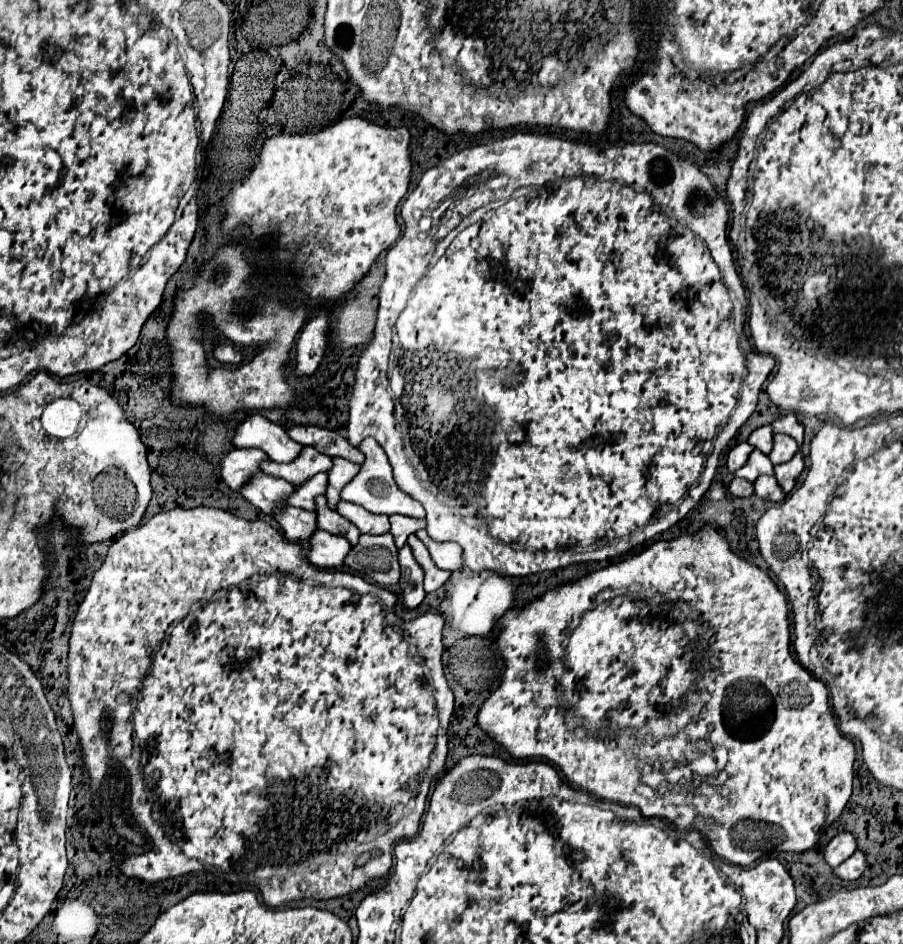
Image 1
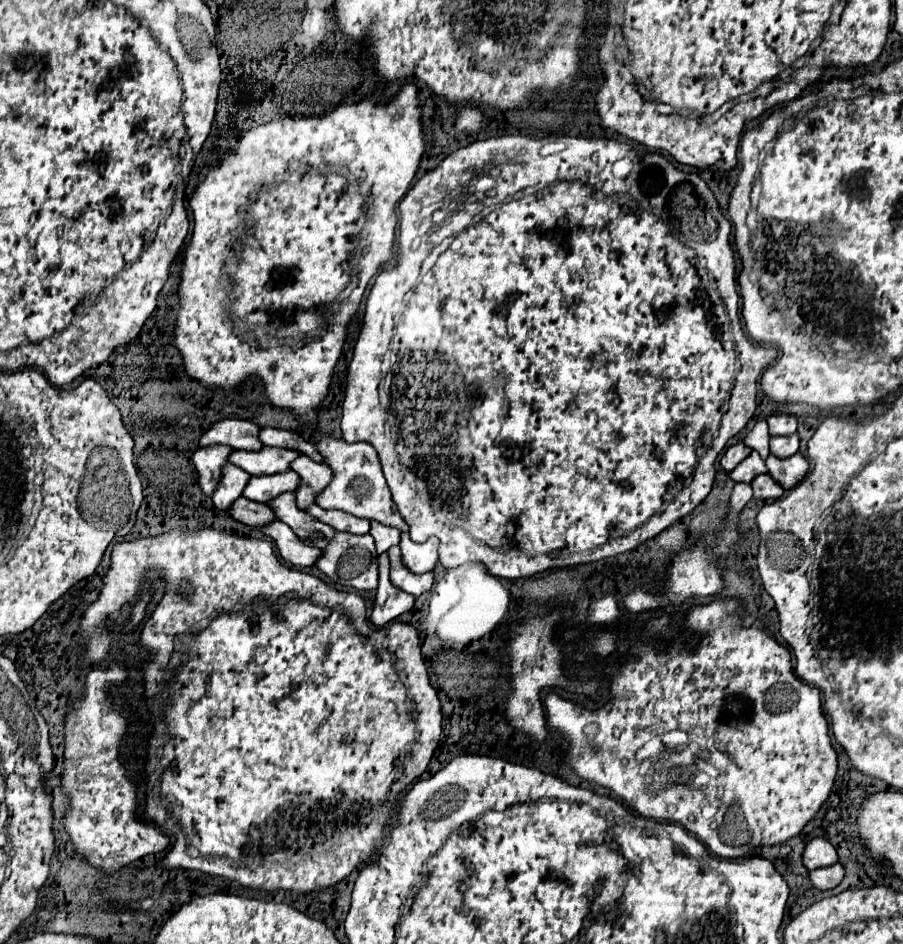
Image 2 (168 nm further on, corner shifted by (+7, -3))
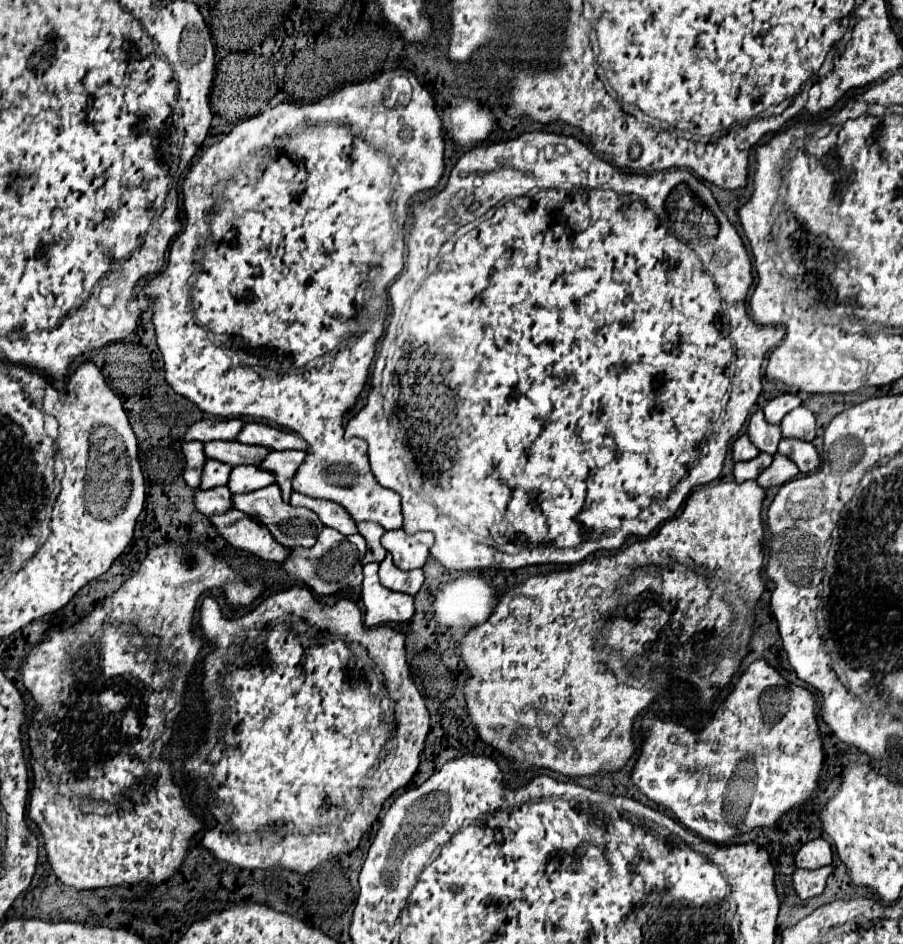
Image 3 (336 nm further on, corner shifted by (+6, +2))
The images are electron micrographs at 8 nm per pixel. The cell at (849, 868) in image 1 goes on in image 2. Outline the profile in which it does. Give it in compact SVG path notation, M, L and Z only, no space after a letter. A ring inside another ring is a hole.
M833 864L827 868L817 868L809 872L809 880L813 884L813 888L817 890L831 890L835 888L841 880L843 880L843 866L841 864Z

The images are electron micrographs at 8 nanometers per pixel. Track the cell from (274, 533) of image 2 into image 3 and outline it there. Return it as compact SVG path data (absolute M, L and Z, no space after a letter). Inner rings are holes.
M238 509L228 511L226 515L210 517L210 521L216 525L218 533L234 547L254 553L260 559L266 561L286 561L290 557L290 549L280 545L274 535L264 527L262 521L254 519L252 515L246 515Z

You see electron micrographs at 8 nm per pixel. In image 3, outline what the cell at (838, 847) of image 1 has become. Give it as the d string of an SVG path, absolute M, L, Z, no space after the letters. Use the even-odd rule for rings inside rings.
M812 839L806 845L802 845L802 849L796 853L794 863L796 867L802 867L802 869L818 869L824 865L830 865L832 847L824 839Z

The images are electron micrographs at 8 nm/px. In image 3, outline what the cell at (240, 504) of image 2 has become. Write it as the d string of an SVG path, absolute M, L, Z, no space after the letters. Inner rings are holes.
M214 487L210 491L198 491L196 493L196 507L204 515L224 515L234 507L232 493L228 487Z

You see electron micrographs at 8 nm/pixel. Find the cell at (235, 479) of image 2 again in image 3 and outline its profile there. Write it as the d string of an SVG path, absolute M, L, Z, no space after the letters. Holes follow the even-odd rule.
M208 459L206 461L206 471L202 473L202 485L200 485L200 489L202 491L208 491L208 489L220 487L220 485L228 485L230 471L232 471L230 465L218 463L214 459Z

